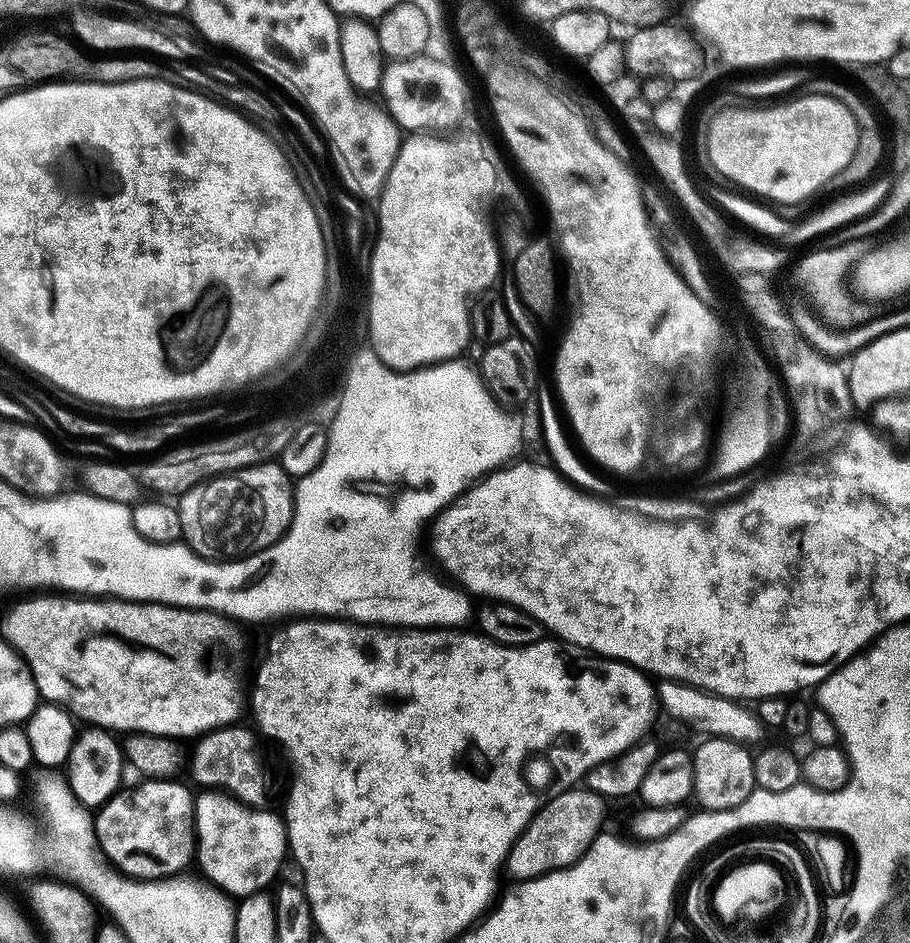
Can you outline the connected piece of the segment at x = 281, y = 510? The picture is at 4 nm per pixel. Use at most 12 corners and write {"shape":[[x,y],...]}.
{"shape":[[261,462],[179,497],[182,540],[207,560],[283,538],[294,480]]}

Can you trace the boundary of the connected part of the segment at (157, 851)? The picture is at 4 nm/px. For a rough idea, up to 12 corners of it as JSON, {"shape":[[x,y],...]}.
{"shape":[[145,779],[95,813],[100,850],[134,880],[196,854],[194,792]]}

